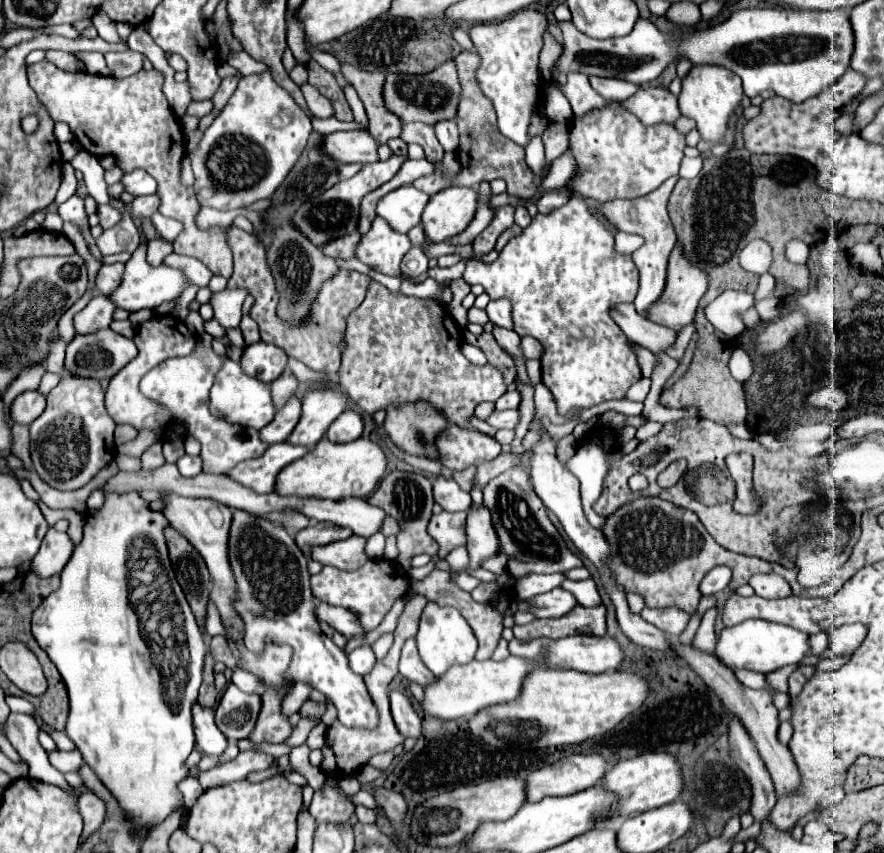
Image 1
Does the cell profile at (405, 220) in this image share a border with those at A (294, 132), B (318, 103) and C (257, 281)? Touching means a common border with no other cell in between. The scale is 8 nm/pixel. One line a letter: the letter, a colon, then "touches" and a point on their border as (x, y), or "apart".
A: apart
B: apart
C: apart

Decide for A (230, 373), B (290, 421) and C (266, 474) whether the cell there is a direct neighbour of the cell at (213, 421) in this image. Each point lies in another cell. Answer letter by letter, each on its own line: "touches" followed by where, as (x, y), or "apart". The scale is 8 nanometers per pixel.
A: touches (221, 415)
B: touches (261, 439)
C: touches (247, 458)

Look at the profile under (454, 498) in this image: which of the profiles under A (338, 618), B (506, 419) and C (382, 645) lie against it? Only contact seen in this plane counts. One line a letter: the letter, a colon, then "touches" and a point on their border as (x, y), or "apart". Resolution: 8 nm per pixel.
A: apart
B: apart
C: apart

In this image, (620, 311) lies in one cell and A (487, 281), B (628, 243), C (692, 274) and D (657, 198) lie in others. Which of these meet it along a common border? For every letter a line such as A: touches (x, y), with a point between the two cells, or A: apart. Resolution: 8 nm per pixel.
A: touches (616, 323)
B: apart
C: touches (662, 324)
D: touches (638, 313)

